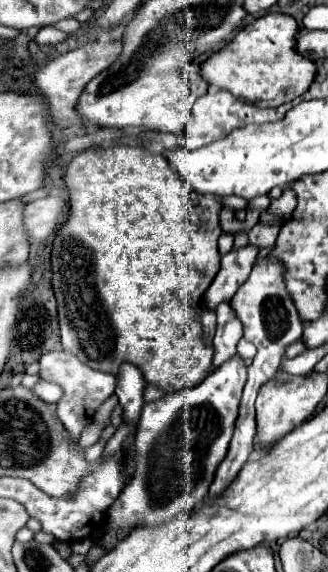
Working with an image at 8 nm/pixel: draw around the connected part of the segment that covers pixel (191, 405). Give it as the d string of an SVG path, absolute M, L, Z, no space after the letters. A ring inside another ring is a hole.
M241 355L225 361L197 387L169 393L159 401L145 403L135 433L135 473L107 511L109 527L139 527L169 521L181 511L191 511L209 493L213 471L225 457L247 367Z

